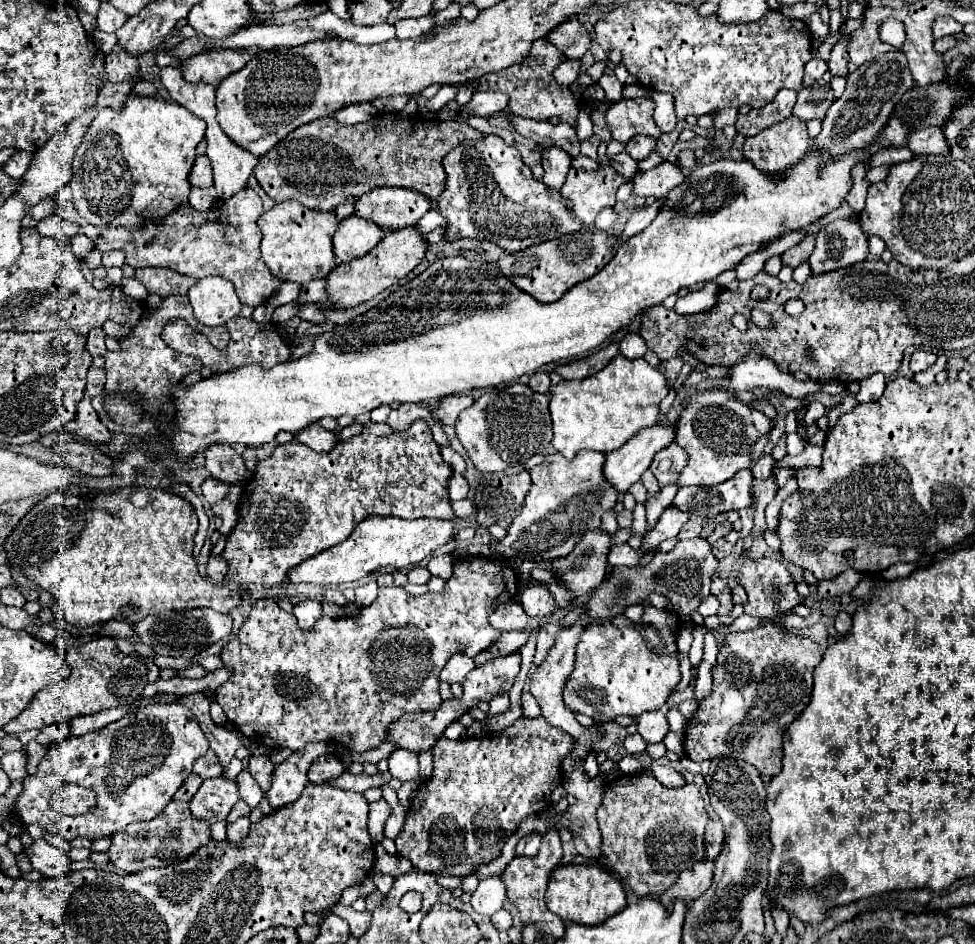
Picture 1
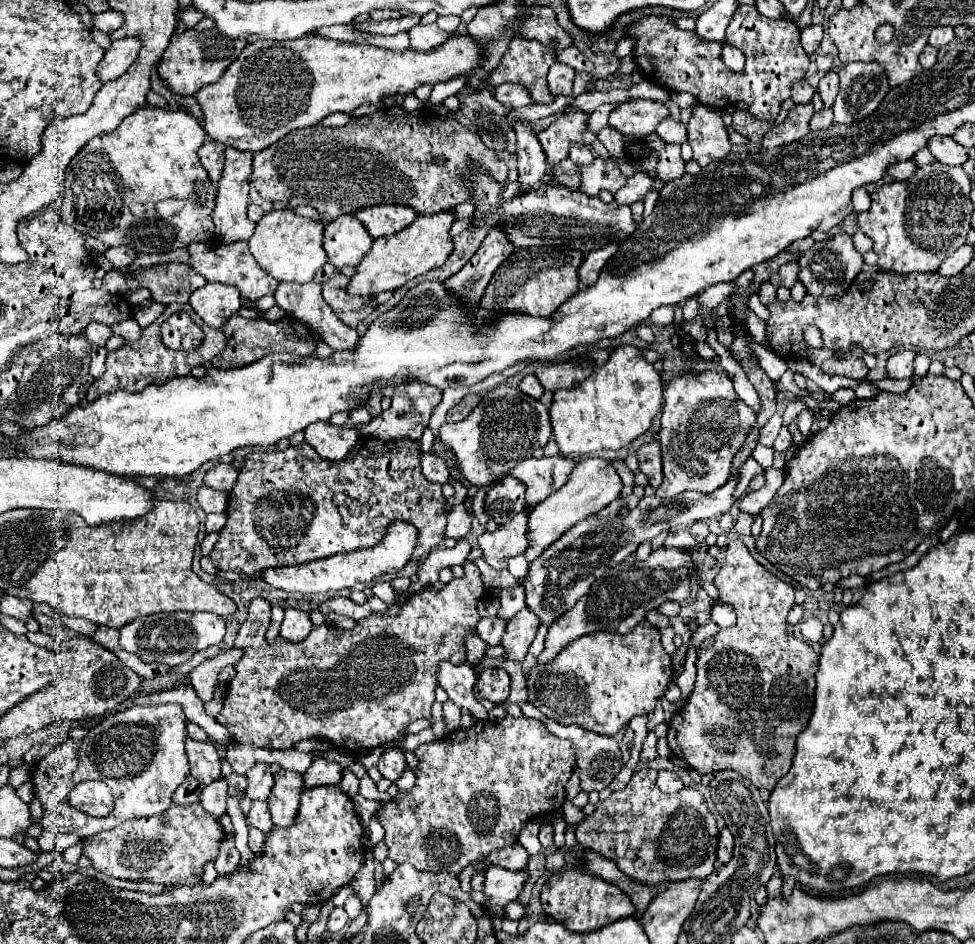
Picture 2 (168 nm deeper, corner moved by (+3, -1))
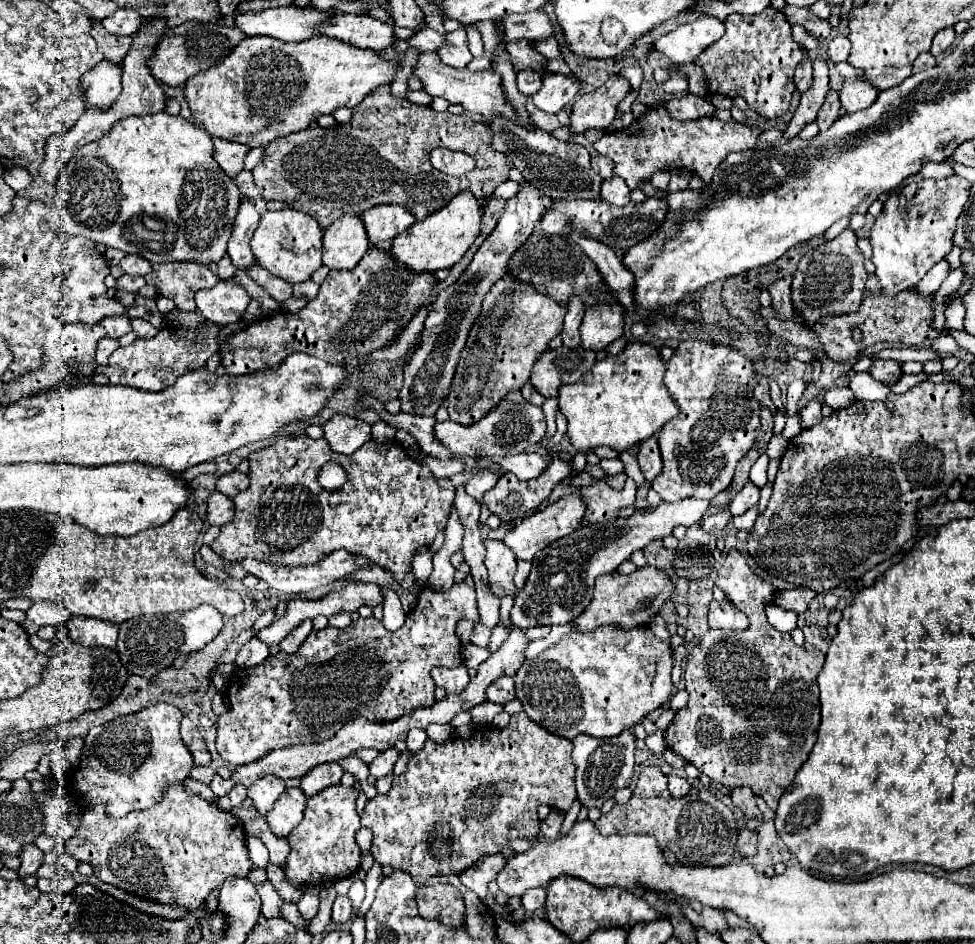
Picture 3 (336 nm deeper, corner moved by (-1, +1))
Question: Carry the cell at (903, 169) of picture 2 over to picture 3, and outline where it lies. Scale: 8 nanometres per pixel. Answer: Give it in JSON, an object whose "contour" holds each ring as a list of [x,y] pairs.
{"contour":[[[939,162],[939,164],[929,164],[929,166],[923,166],[923,172],[921,176],[923,178],[947,178],[947,176],[953,176],[953,168],[945,162]]]}

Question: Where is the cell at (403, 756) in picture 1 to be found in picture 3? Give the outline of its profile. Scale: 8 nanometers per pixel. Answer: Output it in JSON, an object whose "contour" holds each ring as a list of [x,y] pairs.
{"contour":[[[389,748],[389,750],[379,752],[379,756],[369,764],[371,776],[373,776],[373,778],[387,776],[387,774],[393,770],[393,764],[395,764],[397,758],[399,758],[399,750],[395,750],[395,748]]]}

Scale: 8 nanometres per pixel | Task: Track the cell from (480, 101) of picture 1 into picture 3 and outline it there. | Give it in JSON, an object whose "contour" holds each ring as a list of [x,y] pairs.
{"contour":[[[525,68],[523,72],[517,72],[517,86],[525,96],[535,94],[541,88],[541,82],[543,82],[543,76],[533,68]]]}

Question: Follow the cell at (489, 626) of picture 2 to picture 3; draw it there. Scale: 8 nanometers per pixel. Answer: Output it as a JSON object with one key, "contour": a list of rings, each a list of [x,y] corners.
{"contour":[[[477,622],[469,640],[471,640],[471,644],[485,648],[485,646],[487,646],[487,642],[489,642],[489,636],[491,636],[491,630],[489,630],[487,626],[483,626],[483,624],[479,624],[479,622]]]}

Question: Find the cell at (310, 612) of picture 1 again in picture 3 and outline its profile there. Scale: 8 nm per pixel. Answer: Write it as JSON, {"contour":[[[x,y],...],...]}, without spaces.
{"contour":[[[307,620],[307,624],[303,624],[303,628],[295,630],[291,636],[287,636],[287,640],[283,640],[279,644],[279,648],[285,652],[285,654],[295,654],[299,650],[299,646],[303,644],[303,640],[309,636],[309,632],[313,630],[311,626],[311,620]]]}

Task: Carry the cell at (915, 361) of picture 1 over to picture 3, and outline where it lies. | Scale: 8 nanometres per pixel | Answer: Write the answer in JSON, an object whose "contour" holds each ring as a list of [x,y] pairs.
{"contour":[[[873,360],[871,364],[871,376],[883,384],[891,384],[893,380],[897,380],[901,376],[901,362],[895,360]]]}

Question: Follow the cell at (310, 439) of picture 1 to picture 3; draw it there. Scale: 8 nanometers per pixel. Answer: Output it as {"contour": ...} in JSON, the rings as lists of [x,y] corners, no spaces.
{"contour":[[[335,414],[329,422],[323,424],[325,438],[331,444],[331,450],[339,454],[353,454],[367,440],[371,440],[371,426],[353,416]]]}

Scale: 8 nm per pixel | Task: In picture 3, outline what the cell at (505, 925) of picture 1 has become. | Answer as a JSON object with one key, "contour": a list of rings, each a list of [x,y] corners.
{"contour":[[[533,888],[533,890],[527,890],[521,900],[523,900],[523,908],[533,914],[535,910],[539,910],[543,904],[545,904],[545,898],[547,898],[547,892],[545,888]]]}

